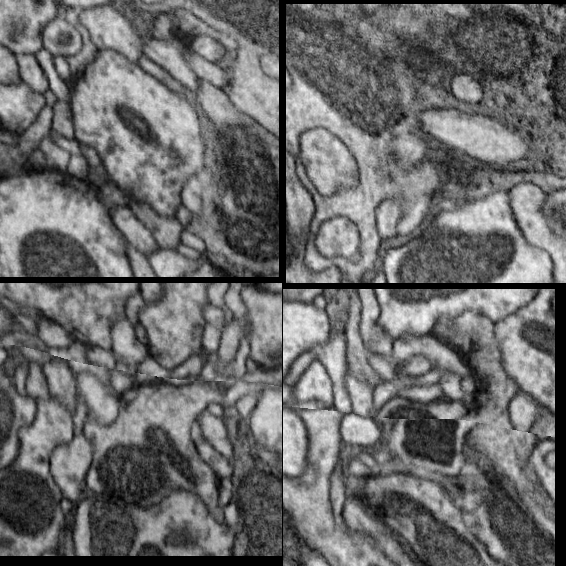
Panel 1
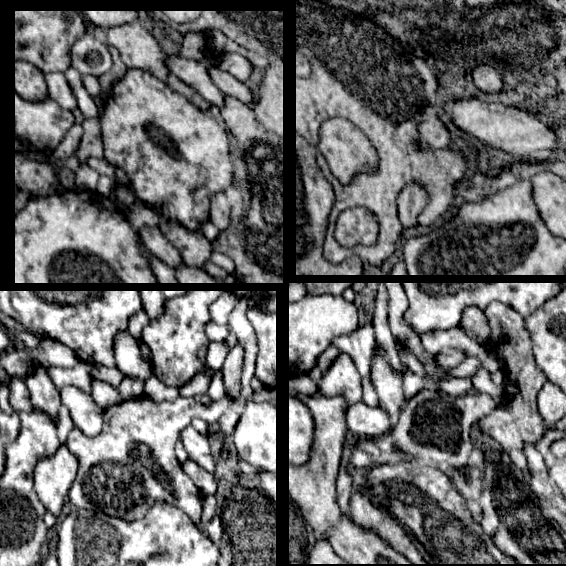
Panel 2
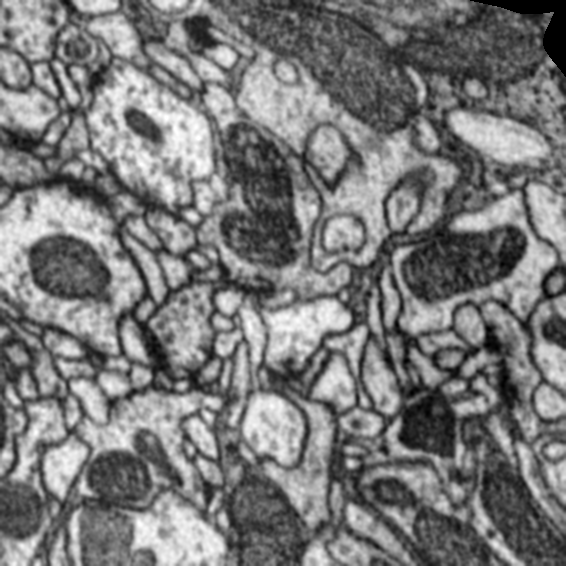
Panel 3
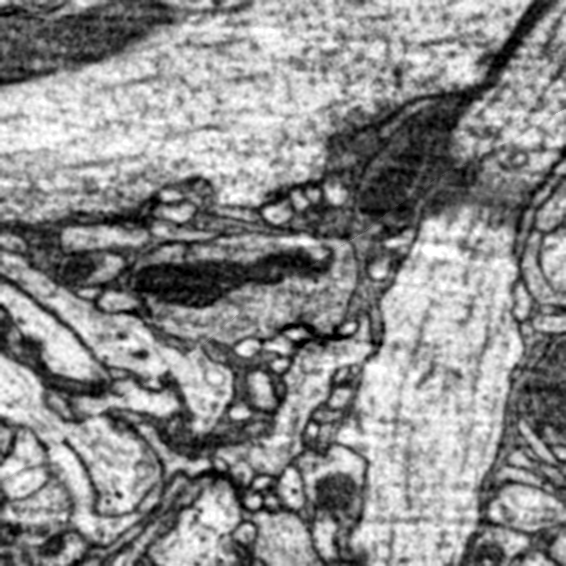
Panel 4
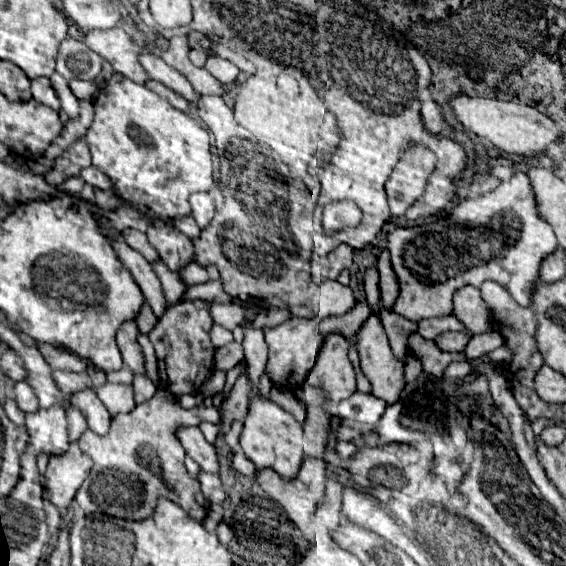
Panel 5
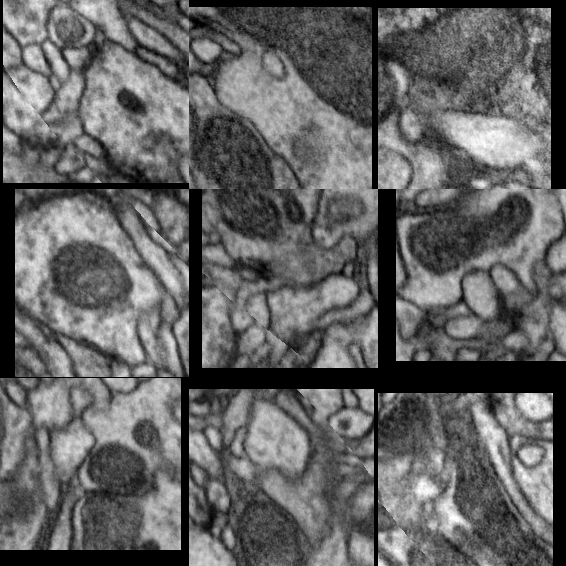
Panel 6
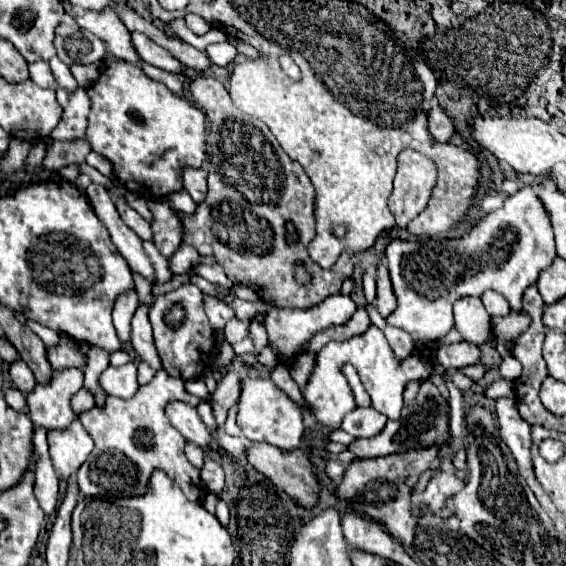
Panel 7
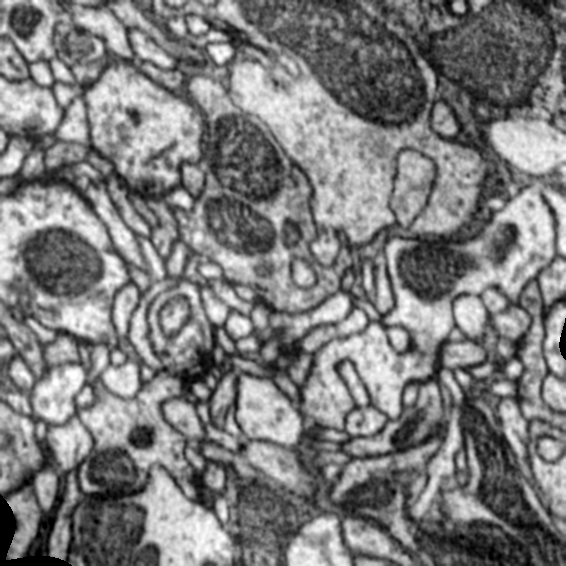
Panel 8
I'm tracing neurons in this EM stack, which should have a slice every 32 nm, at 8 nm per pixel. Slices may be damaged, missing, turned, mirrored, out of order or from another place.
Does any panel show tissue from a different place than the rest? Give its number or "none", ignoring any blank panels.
4

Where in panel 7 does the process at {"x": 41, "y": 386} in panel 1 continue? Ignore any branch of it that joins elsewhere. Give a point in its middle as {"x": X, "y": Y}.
{"x": 21, "y": 375}

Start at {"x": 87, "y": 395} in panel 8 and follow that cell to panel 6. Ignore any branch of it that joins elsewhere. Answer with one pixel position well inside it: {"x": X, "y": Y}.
{"x": 81, "y": 399}

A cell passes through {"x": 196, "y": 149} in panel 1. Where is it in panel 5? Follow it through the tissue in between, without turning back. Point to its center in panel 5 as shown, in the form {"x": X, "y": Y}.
{"x": 157, "y": 157}

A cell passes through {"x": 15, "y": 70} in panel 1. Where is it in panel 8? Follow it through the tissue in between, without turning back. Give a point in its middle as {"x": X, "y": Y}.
{"x": 6, "y": 58}

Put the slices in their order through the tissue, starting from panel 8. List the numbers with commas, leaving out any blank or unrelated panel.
8, 7, 6, 5, 3, 2, 1

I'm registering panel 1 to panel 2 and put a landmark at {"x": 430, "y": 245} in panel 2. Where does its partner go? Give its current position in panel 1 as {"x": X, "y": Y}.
{"x": 410, "y": 254}

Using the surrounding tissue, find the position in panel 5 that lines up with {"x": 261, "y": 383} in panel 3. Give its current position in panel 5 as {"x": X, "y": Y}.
{"x": 262, "y": 398}

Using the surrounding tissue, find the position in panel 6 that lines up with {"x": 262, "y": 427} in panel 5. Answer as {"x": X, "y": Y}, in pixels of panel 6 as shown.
{"x": 267, "y": 434}

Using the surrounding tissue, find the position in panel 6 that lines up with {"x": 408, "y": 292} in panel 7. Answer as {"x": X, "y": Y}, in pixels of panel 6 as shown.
{"x": 416, "y": 264}

